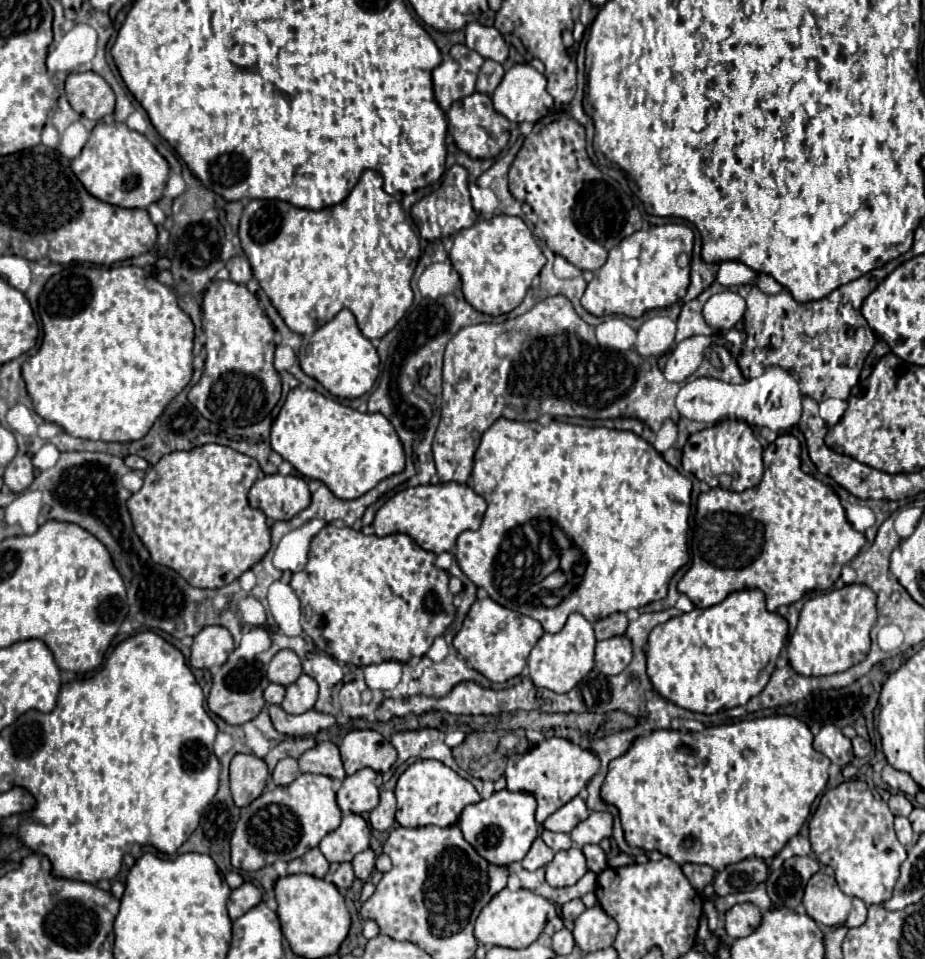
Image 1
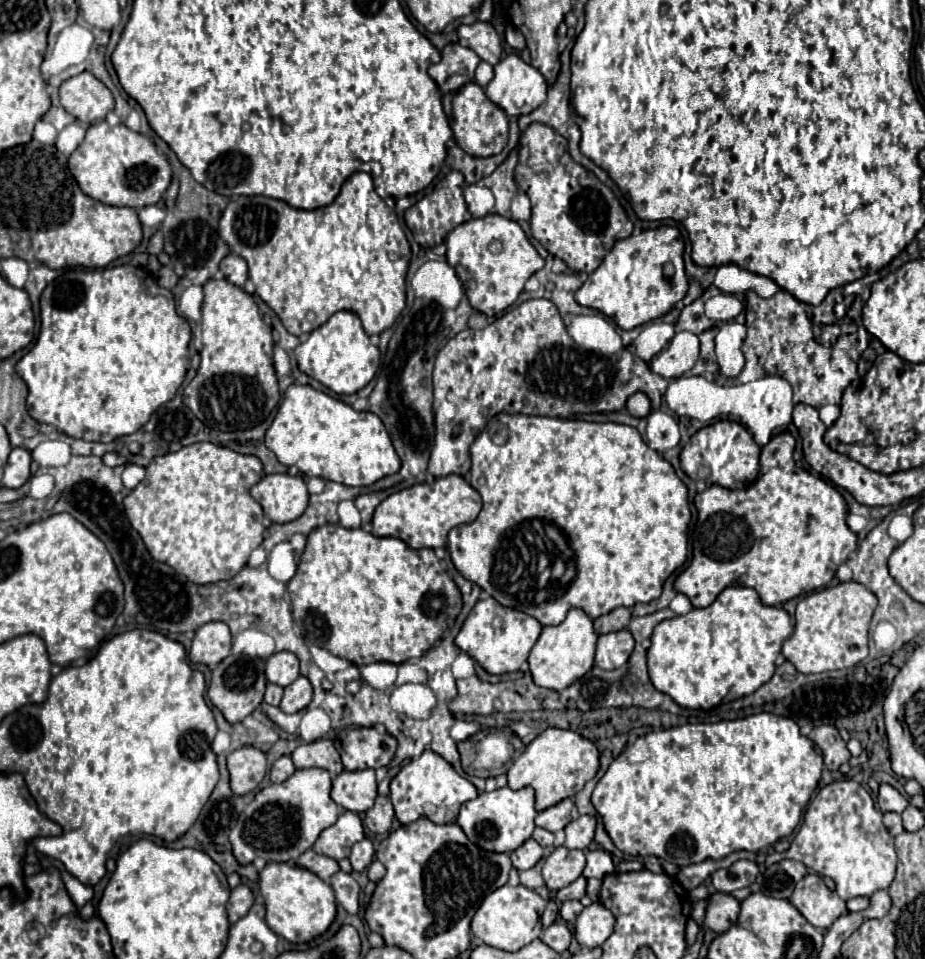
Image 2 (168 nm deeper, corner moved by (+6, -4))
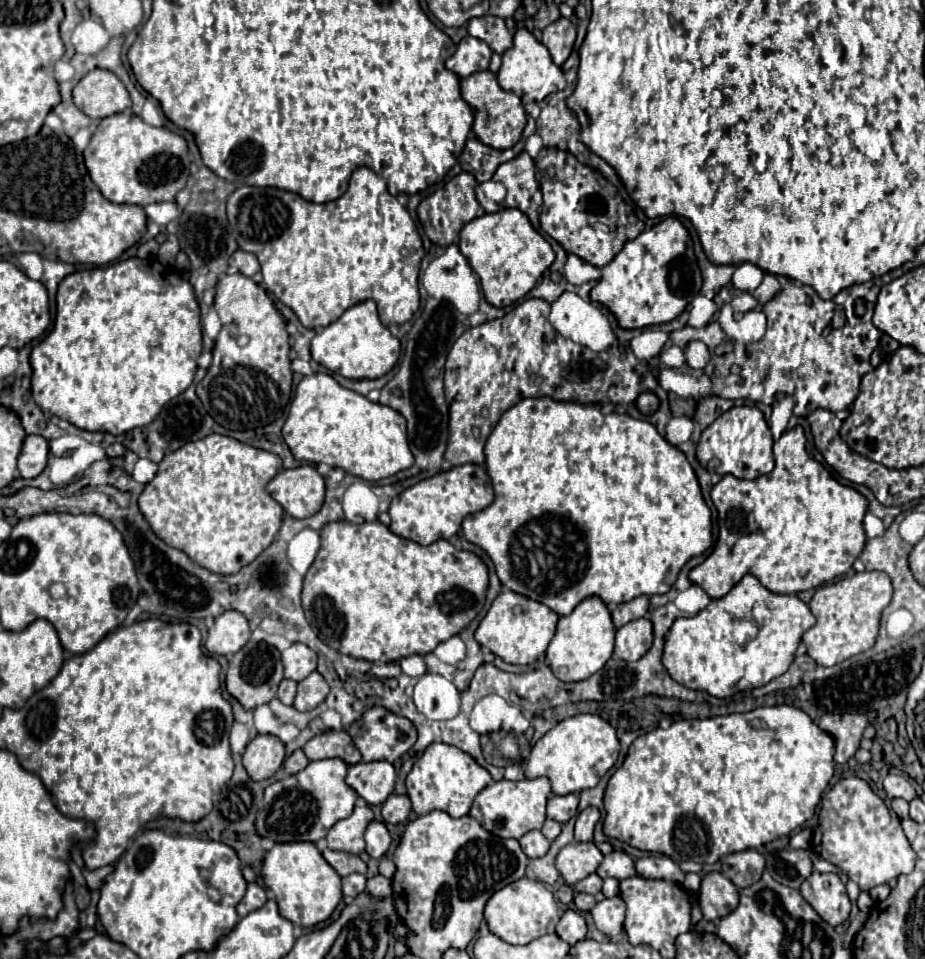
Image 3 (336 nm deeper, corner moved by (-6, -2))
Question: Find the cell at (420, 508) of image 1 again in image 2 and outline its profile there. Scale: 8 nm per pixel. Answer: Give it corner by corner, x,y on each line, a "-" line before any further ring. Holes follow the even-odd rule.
458,474
436,478
430,484
416,484
382,500
372,518
374,536
394,536
410,548
442,548
448,532
464,522
472,522
482,510
480,494

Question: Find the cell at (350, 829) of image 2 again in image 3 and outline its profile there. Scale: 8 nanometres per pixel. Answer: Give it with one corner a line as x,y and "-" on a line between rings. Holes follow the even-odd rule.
358,804
352,816
336,822
328,830
328,836
326,836
328,848
350,852
350,854
362,854
364,852
364,832
372,820
374,820
374,814
370,806

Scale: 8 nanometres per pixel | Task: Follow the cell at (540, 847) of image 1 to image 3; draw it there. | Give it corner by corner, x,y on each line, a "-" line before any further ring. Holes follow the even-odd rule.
532,830
520,838
520,846
528,858
542,858
546,856
550,842
544,838
540,830

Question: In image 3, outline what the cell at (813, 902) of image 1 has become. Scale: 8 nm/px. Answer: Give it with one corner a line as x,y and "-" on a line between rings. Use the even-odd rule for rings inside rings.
814,870
802,884
800,892
806,902
810,902
810,906
818,912
818,916
828,924
840,926
848,920
850,898
838,874
820,874

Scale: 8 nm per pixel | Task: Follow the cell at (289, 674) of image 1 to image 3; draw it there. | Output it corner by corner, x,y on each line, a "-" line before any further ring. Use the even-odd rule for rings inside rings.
292,644
282,652
282,666
284,678
300,682
316,670
316,652
312,652
306,644

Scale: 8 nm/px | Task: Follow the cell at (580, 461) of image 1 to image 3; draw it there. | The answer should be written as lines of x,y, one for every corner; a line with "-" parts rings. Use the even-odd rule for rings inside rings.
524,398
502,414
500,422
494,426
492,434
486,440
484,454
486,454
486,472
492,480
496,498
488,508
464,518
462,522
464,536
468,542
480,546
488,554
488,558
494,562
502,586
530,600
546,604
558,616
568,616
588,596
598,596
604,600
604,604
622,604
642,594
644,596
666,594
672,588
674,580
678,578
680,568
694,556
700,556
712,542
710,508
704,504
698,478
690,462
676,446
670,446
670,442
666,442
650,422
636,420
628,414
616,414
616,412
602,414
600,406
596,404
584,406
574,402
556,402
552,398

